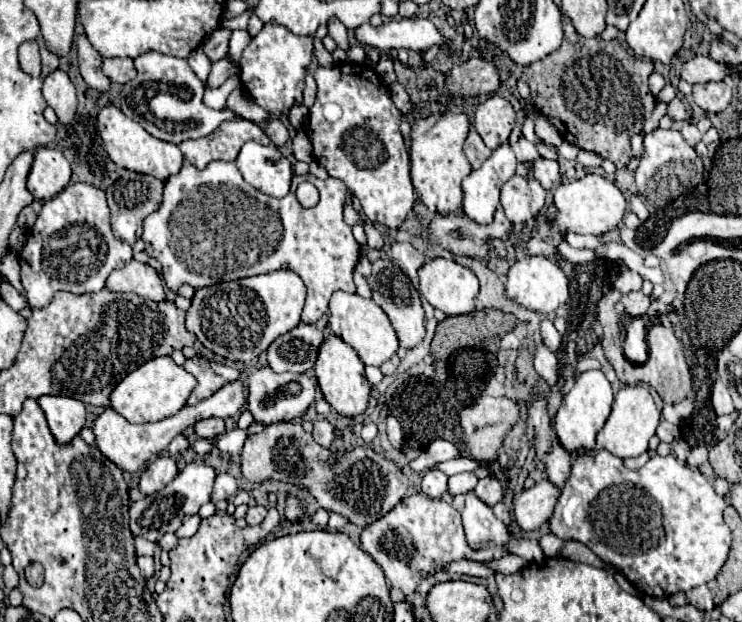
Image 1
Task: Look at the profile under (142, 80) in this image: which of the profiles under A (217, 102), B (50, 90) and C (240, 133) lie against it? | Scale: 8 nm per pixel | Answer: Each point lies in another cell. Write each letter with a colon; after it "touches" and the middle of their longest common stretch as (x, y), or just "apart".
A: touches (207, 105)
B: apart
C: touches (208, 134)

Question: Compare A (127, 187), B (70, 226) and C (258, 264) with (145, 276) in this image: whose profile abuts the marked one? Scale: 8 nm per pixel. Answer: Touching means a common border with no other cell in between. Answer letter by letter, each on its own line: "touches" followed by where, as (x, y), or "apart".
A: apart
B: touches (114, 270)
C: touches (162, 282)

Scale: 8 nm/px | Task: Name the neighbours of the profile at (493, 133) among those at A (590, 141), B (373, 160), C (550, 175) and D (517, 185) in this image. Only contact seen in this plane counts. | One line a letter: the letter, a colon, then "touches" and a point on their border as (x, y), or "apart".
A: apart
B: apart
C: apart
D: apart

